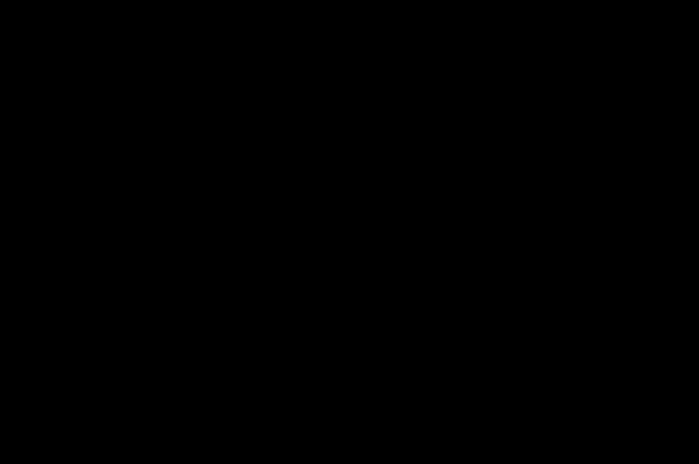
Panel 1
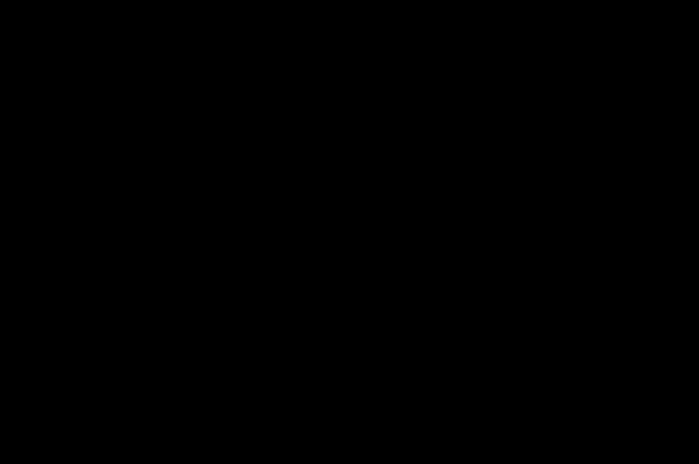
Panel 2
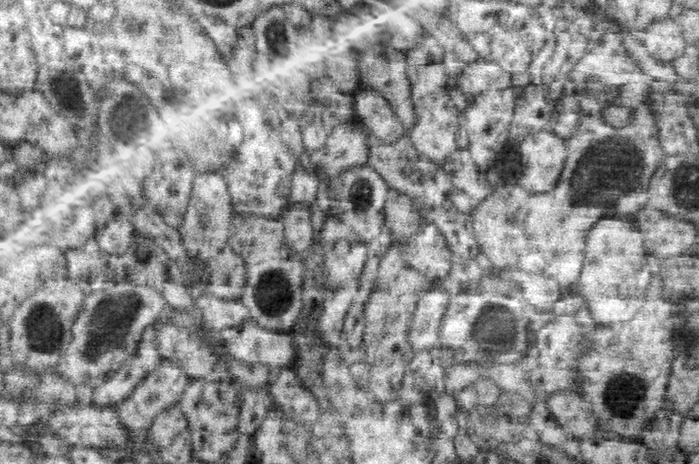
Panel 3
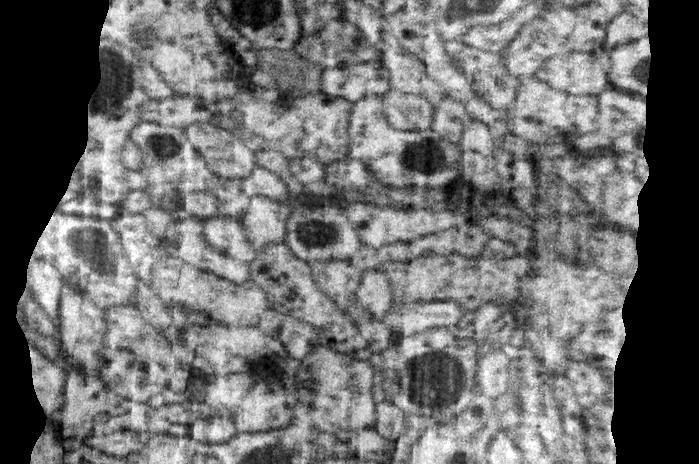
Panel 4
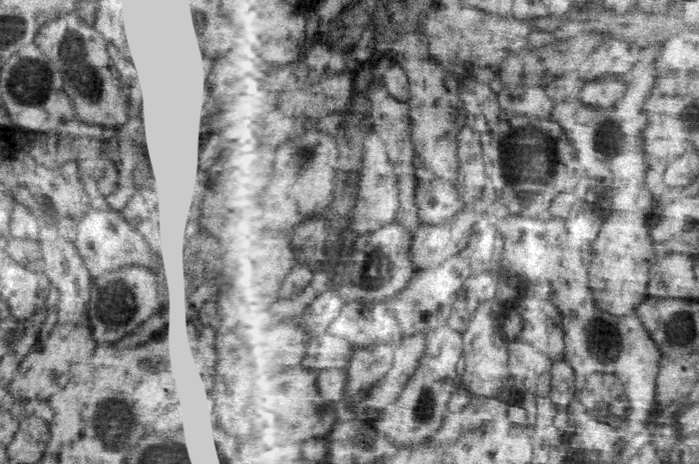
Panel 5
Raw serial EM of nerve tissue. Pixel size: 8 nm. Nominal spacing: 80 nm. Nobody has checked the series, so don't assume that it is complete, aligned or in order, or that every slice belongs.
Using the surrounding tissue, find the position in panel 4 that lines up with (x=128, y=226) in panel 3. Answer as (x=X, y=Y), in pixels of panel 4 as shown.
(x=374, y=5)

